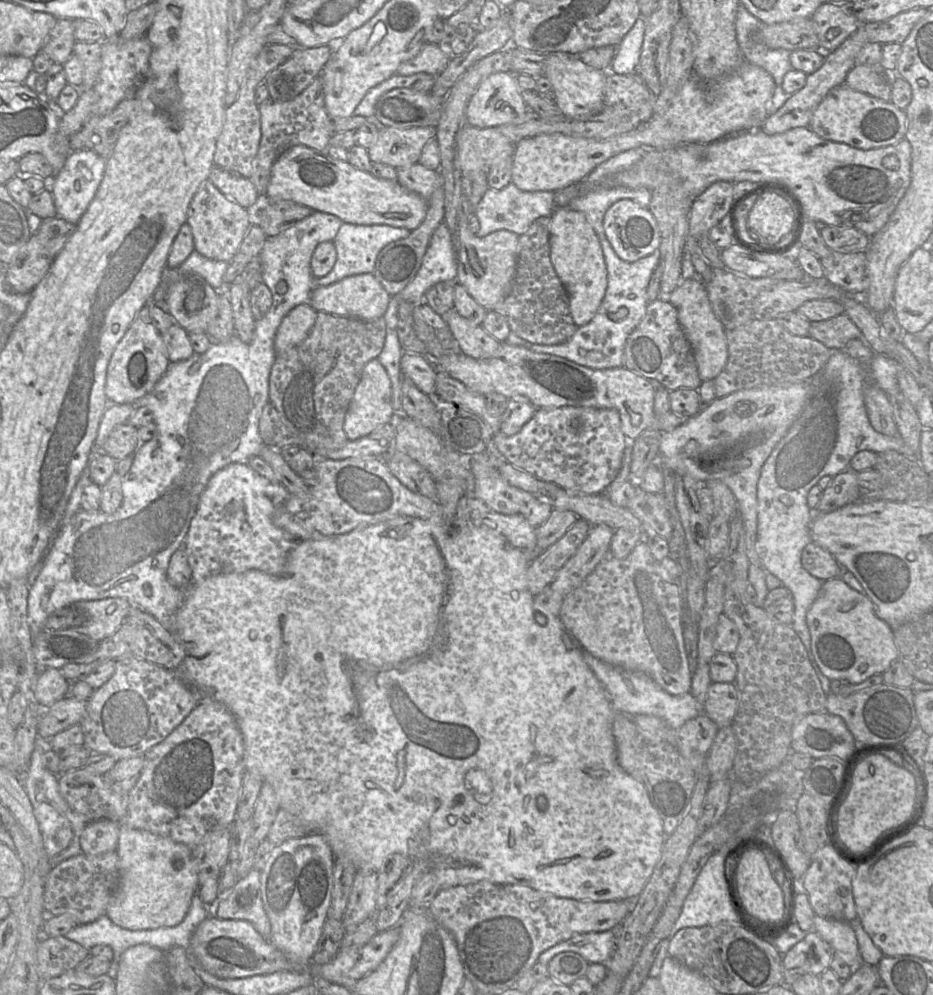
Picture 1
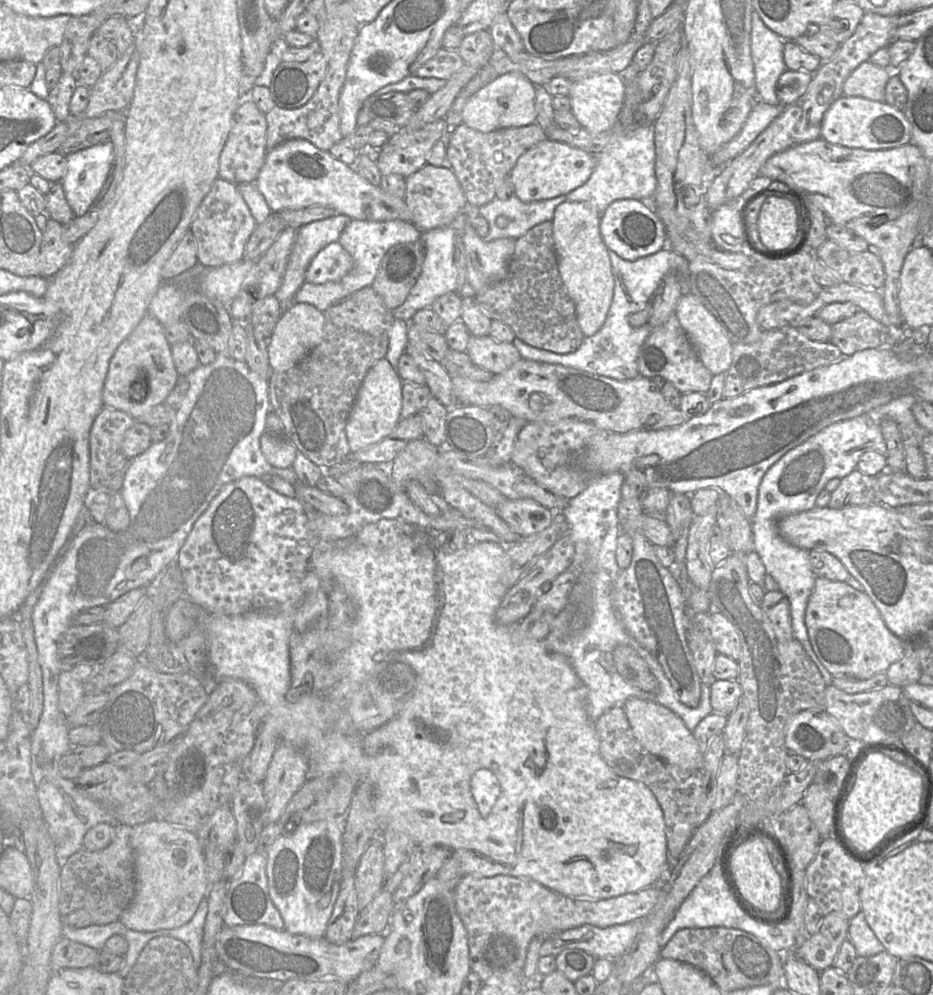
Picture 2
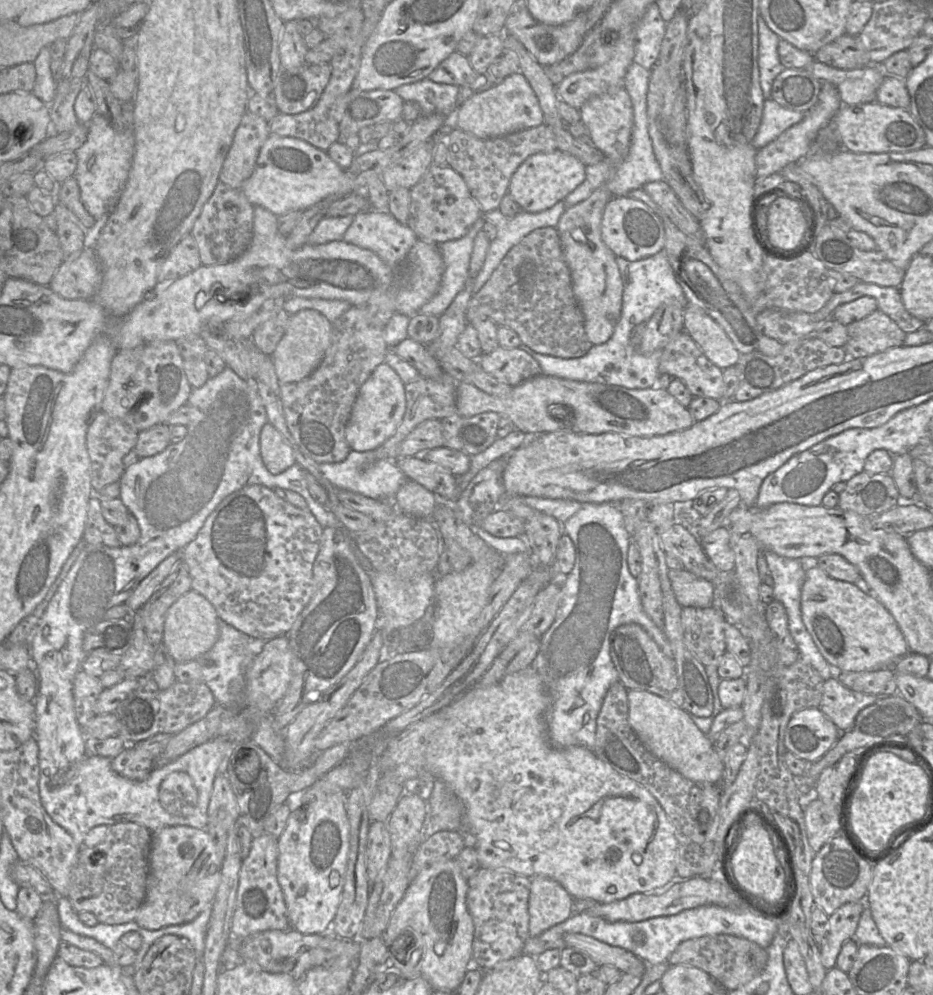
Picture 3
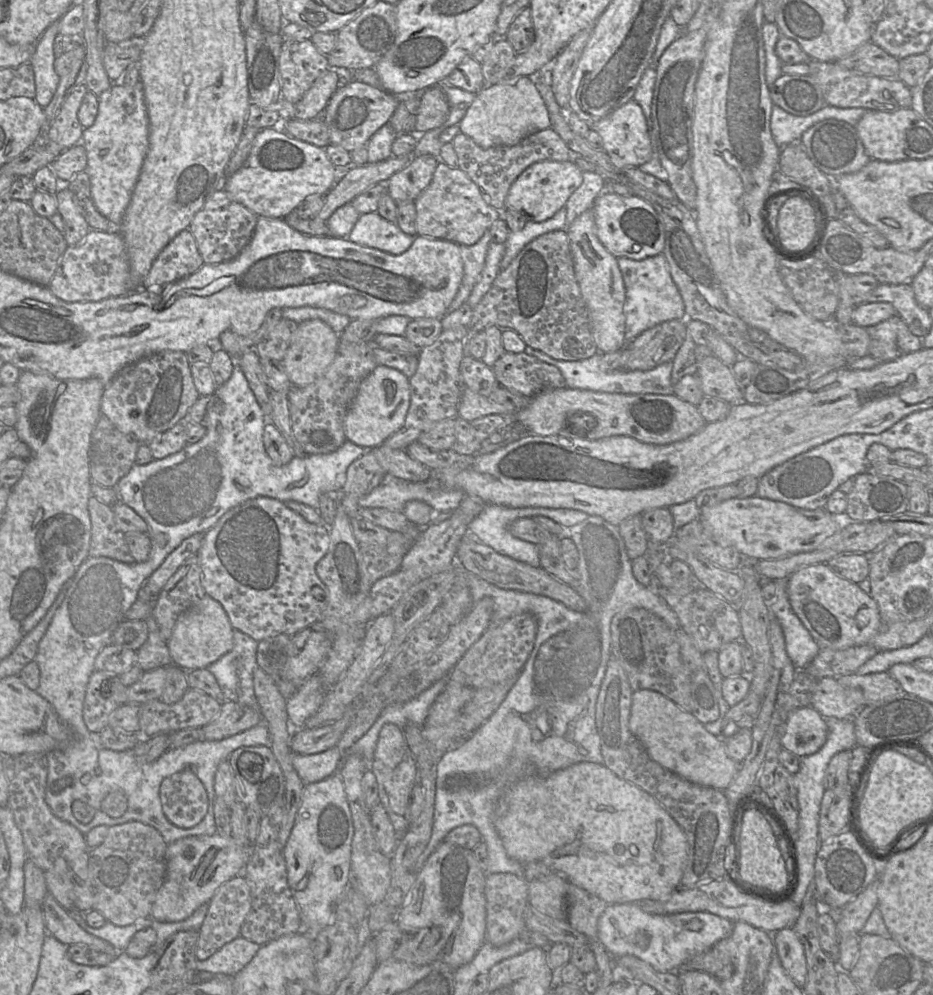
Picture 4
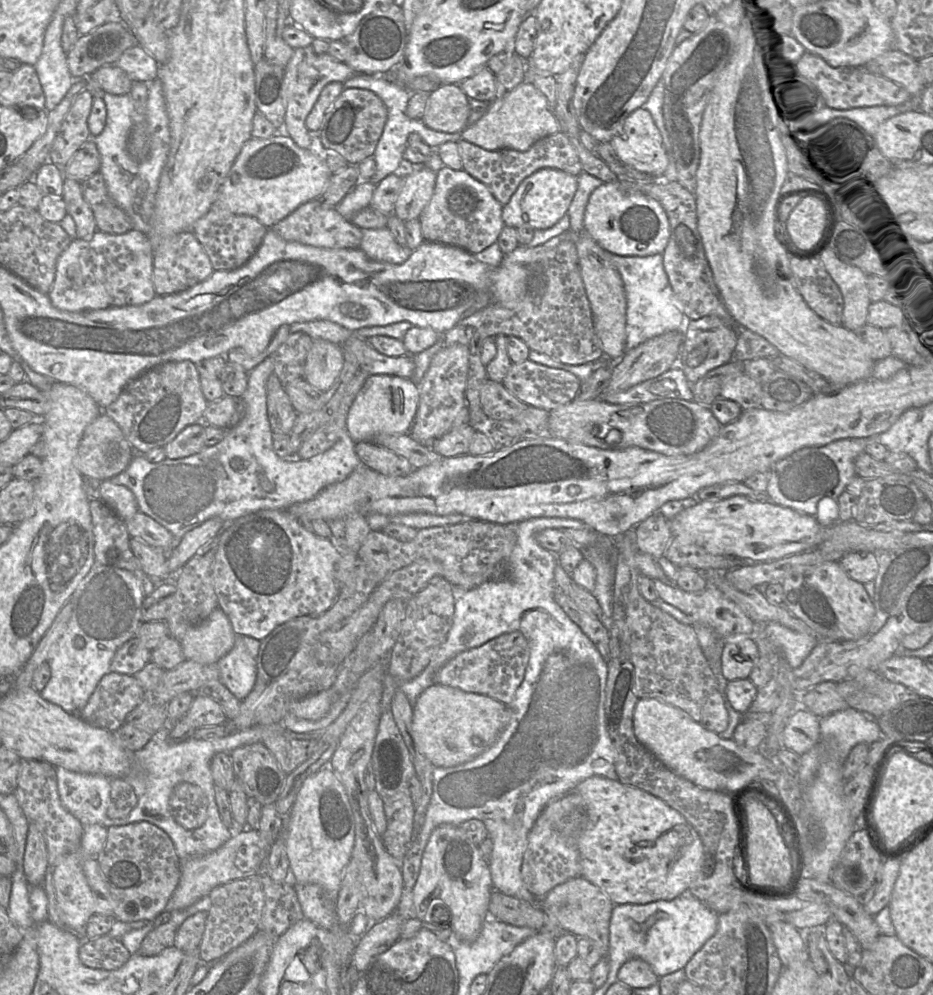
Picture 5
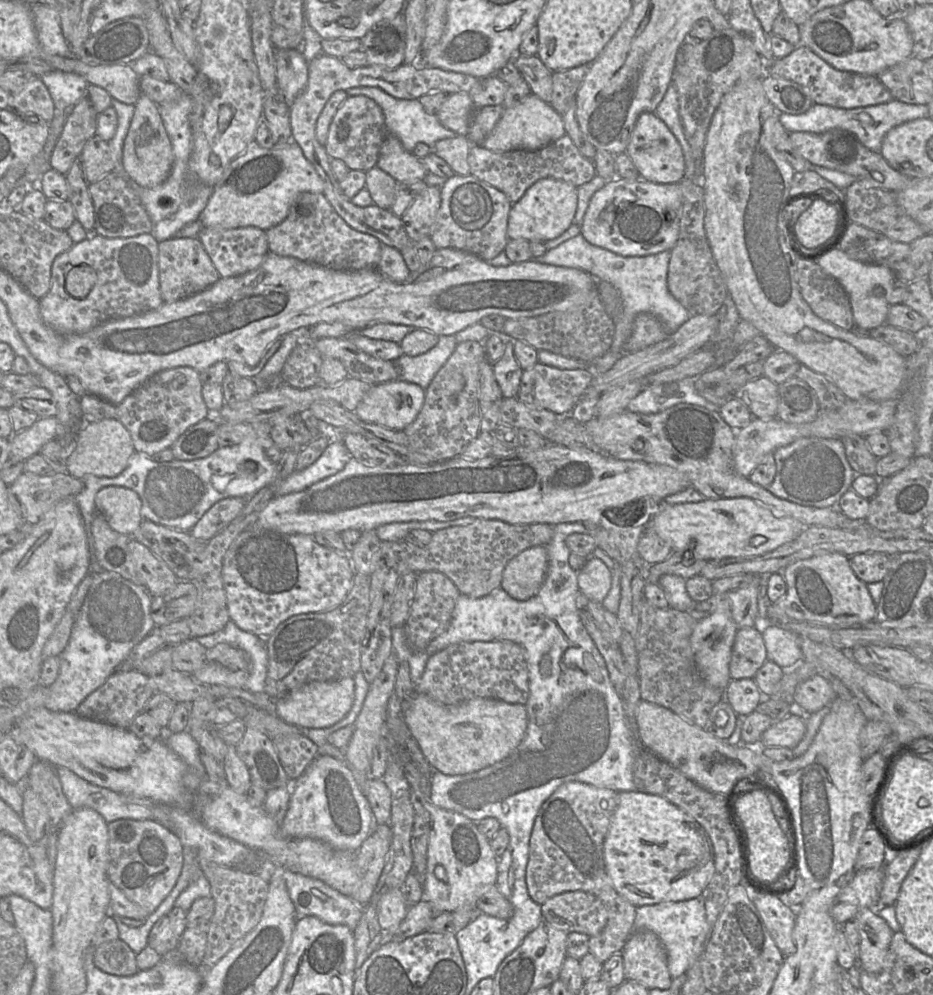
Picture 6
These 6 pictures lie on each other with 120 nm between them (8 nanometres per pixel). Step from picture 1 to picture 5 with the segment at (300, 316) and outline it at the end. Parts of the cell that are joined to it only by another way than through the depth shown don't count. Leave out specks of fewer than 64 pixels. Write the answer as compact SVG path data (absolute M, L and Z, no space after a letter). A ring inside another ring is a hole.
M314 339L308 353L303 378L314 388L327 391L337 380L344 365L340 345Z

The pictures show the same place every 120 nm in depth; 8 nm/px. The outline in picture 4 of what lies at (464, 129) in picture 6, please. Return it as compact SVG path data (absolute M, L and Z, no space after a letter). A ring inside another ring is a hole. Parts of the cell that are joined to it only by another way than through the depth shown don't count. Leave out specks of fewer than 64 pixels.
M440 85L425 89L417 112L417 132L426 132L442 126L449 110L449 102Z

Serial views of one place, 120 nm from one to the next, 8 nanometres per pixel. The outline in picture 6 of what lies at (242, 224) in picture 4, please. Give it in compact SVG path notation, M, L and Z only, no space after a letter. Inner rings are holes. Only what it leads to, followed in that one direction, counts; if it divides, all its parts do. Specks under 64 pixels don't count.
M252 226L234 229L203 227L197 238L202 243L220 278L240 276L256 269L269 252L266 231Z

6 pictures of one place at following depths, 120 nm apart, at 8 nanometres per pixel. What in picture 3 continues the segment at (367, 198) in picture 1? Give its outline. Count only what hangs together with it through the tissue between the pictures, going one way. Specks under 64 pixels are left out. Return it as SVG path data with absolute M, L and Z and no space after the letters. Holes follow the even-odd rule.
M270 133L260 149L253 174L242 184L240 190L253 206L264 207L276 216L280 216L290 211L304 211L331 195L347 196L355 192L355 184L347 171L333 161L327 151L322 151L298 138Z

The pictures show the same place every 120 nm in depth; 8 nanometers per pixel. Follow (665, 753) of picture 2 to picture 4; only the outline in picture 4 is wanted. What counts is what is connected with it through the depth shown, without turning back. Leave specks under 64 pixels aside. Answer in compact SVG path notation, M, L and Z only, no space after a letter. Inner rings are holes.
M656 691L633 692L629 729L655 762L691 783L724 791L739 770L740 764L727 754L724 739L709 733L691 713Z

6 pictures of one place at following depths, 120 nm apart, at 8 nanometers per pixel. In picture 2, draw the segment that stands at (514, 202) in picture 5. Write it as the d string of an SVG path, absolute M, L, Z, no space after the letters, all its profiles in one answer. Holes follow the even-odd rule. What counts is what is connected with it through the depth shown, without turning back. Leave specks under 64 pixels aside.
M546 138L527 149L517 160L510 173L515 194L524 203L546 200L582 186L591 176L596 157L564 142Z

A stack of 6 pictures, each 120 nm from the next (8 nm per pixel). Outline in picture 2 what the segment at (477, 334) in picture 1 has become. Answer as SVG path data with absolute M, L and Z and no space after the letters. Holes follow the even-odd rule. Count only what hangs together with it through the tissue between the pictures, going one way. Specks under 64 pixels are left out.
M471 335L466 353L475 365L492 374L500 374L522 359L512 343L497 342L489 335Z

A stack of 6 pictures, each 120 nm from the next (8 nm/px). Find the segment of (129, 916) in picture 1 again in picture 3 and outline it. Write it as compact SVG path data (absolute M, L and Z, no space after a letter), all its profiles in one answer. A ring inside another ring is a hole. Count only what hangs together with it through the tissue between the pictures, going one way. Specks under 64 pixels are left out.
M166 826L152 832L149 854L149 872L146 881L146 896L134 921L147 930L158 930L171 925L193 921L206 906L211 906L221 880L223 860L205 829L189 826Z

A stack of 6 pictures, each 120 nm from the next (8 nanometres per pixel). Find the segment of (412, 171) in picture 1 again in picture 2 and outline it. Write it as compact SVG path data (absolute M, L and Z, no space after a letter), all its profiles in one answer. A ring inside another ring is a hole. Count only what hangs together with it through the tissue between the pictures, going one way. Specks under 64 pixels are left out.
M424 165L405 179L405 202L410 212L410 222L421 232L448 226L460 214L467 199L461 184L448 166Z

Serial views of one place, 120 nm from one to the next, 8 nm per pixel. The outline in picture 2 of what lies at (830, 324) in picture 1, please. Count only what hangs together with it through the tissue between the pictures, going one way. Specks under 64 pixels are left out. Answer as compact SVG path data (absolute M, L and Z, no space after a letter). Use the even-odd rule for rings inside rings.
M859 310L853 316L831 325L829 342L845 356L871 348L893 349L895 329L887 329L866 312Z

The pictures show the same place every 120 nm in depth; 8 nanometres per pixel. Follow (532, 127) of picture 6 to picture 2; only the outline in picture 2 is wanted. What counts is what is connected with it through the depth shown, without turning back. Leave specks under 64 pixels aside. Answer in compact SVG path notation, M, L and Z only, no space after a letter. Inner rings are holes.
M518 72L499 75L473 94L462 110L462 121L468 127L491 132L502 128L521 127L536 123L535 85Z

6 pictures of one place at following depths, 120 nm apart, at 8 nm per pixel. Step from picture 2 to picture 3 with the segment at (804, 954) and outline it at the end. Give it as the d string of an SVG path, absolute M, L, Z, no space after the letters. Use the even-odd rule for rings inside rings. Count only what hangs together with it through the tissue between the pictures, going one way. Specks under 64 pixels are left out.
M866 899L865 901L849 902L840 906L829 916L829 932L825 937L825 943L818 945L821 962L827 970L836 967L842 945L847 940L854 938L860 916L866 906Z

